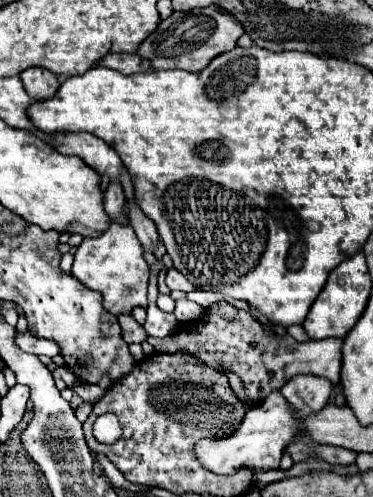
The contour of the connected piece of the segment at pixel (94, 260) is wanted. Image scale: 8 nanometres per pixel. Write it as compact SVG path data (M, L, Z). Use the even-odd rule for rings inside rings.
M112 223L100 237L84 239L74 253L72 275L88 289L100 291L104 297L104 309L112 315L130 315L136 307L148 307L148 263L142 257L142 245L136 239L134 229L128 225Z

